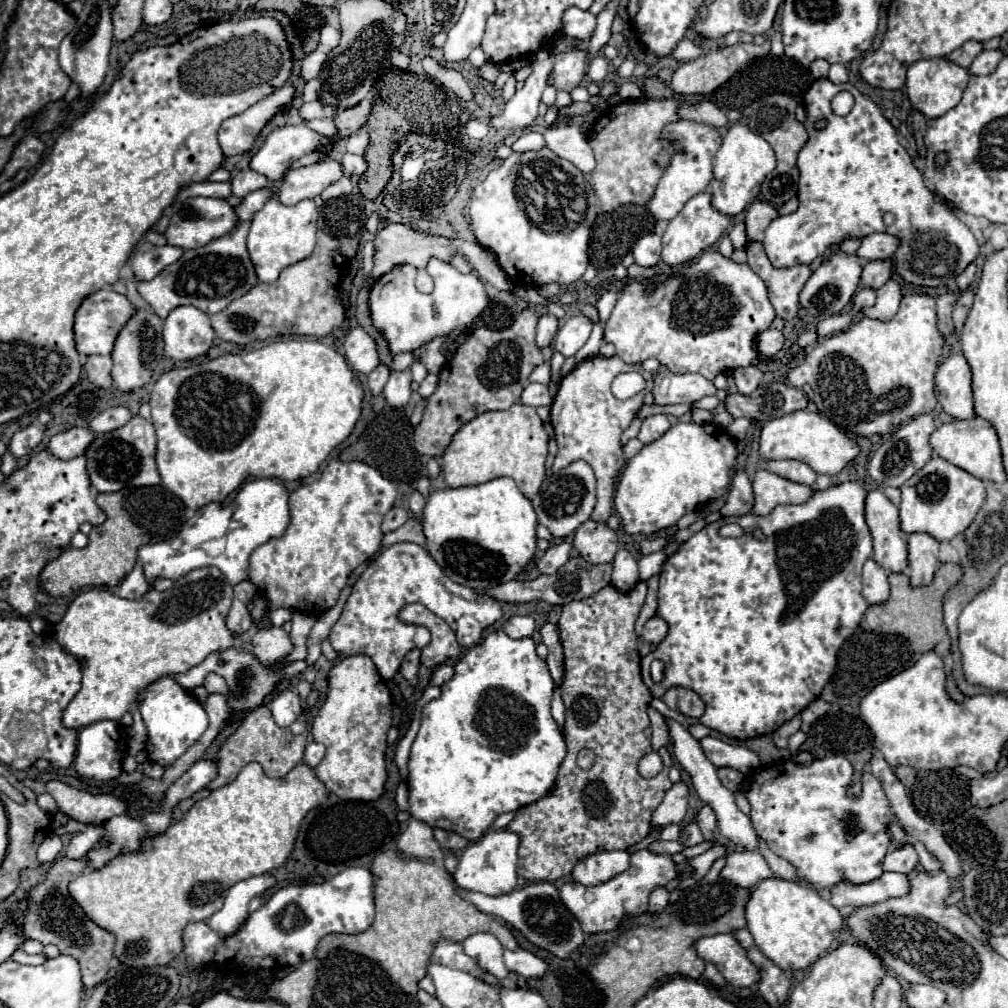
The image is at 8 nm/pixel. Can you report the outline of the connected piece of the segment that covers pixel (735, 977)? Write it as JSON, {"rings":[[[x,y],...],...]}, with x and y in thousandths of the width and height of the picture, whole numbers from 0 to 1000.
{"rings":[[[708,927],[690,935],[690,944],[706,954],[716,968],[732,980],[746,980],[754,974],[754,960],[742,950],[740,940],[728,927]]]}

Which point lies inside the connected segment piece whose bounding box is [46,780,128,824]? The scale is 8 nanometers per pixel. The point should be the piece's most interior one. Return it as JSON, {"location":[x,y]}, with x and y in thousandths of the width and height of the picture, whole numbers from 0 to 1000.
{"location":[81,800]}

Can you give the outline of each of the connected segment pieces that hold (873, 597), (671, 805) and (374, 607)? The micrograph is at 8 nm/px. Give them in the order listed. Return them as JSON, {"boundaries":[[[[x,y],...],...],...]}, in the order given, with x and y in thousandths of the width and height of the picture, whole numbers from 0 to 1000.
{"boundaries":[[[[865,554],[859,556],[855,565],[855,591],[863,601],[875,599],[881,595],[883,581],[881,581],[881,567],[871,562]]],[[[671,776],[659,790],[657,798],[647,808],[647,817],[651,821],[663,819],[663,817],[675,817],[683,804],[683,790],[685,784],[679,776]]],[[[395,538],[385,542],[353,575],[341,605],[327,627],[331,645],[341,651],[365,649],[371,655],[377,671],[383,675],[389,673],[395,667],[403,647],[427,639],[427,625],[423,621],[399,617],[395,611],[401,601],[411,597],[421,599],[427,607],[437,611],[450,625],[454,639],[460,643],[472,641],[478,627],[498,613],[498,603],[492,595],[476,591],[472,585],[452,581],[452,577],[440,573],[437,562],[433,562],[419,542]]]]}

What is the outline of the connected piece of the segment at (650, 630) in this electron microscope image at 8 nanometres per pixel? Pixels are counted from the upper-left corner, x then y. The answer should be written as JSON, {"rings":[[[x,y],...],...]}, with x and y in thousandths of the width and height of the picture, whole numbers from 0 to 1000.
{"rings":[[[649,611],[649,613],[645,613],[645,615],[641,617],[639,627],[637,627],[637,633],[639,633],[643,639],[655,639],[661,629],[663,629],[663,619],[661,619],[655,611]]]}

